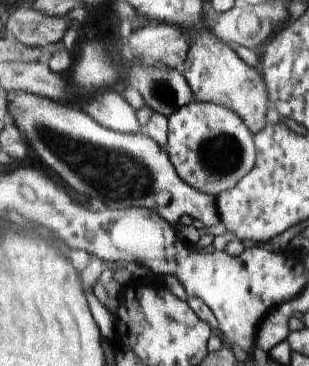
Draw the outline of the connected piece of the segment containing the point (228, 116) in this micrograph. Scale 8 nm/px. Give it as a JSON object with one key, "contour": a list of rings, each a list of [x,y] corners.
{"contour":[[[193,99],[188,105],[171,110],[167,116],[165,151],[178,175],[190,187],[217,197],[234,186],[256,165],[257,148],[253,132],[245,120],[230,108]]]}

